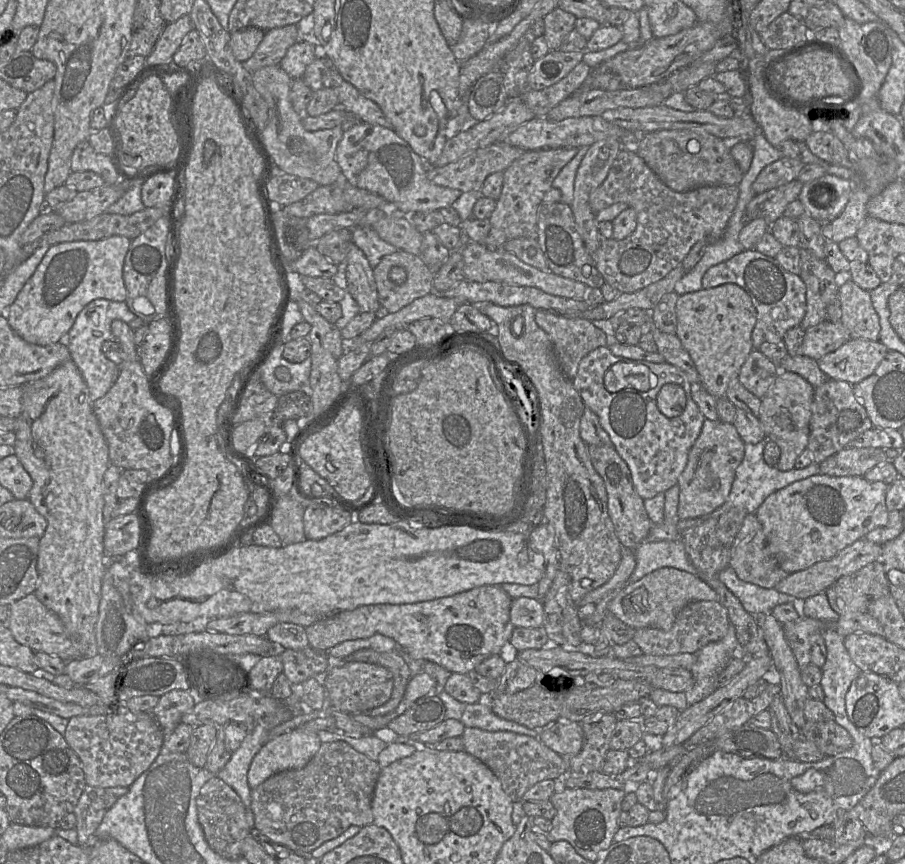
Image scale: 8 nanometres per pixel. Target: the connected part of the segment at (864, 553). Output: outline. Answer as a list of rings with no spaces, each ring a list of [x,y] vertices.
[[[861,538],[845,547],[834,557],[818,562],[804,570],[789,574],[785,579],[780,581],[774,588],[796,599],[807,599],[825,590],[834,584],[841,577],[850,575],[865,567],[869,563],[880,560],[882,554],[882,545],[873,543],[866,538]]]

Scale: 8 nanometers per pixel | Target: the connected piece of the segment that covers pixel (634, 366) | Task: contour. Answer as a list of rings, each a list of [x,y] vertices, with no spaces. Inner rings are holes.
[[[617,362],[604,375],[604,386],[610,393],[624,389],[645,392],[656,385],[656,375],[639,362]]]

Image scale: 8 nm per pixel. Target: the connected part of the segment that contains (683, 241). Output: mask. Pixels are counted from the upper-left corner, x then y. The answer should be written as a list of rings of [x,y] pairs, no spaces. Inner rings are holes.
[[[620,150],[604,182],[591,194],[589,205],[593,214],[616,203],[625,203],[635,210],[635,231],[622,240],[601,237],[598,249],[591,254],[594,264],[604,281],[621,293],[633,293],[665,277],[681,262],[698,241],[708,244],[717,242],[727,226],[737,200],[739,187],[703,186],[687,192],[676,192],[668,188],[635,152]]]

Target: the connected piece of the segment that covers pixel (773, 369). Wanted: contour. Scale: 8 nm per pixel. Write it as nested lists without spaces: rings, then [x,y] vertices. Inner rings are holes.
[[[757,349],[752,350],[742,365],[738,381],[753,395],[763,398],[778,375],[778,366]]]

